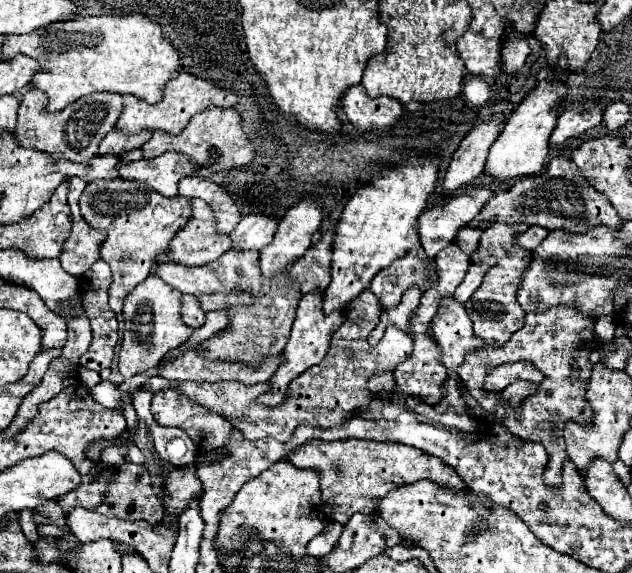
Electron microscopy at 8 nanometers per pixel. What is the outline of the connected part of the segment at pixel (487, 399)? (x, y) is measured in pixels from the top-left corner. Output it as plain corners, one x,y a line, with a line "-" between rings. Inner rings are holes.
572,304
566,306
554,306
546,312
528,312
526,324
518,332
512,334
508,344
504,348
476,348
468,352
462,366
456,368
456,374
466,384
466,390
470,396
486,410
496,424
504,426
510,434
544,444
548,452
548,464
544,470
544,484
550,488
560,488
562,484
562,466
570,460
566,454
566,444
562,438
562,430
566,422
578,422
582,426
592,426
594,412
592,406
586,402
586,390
592,374
592,362
590,352
600,346
600,340
594,332
594,320
588,320
588,316
582,316
-
514,362
530,362
536,366
546,378
536,384
534,394
530,394
526,400
522,400
520,412
514,412
510,408
510,402
502,398
500,392
486,392
484,390
484,378
488,370
502,366
502,364
514,364
-
572,368
578,368
578,378
574,380
-
496,404
504,406
502,418
496,418

